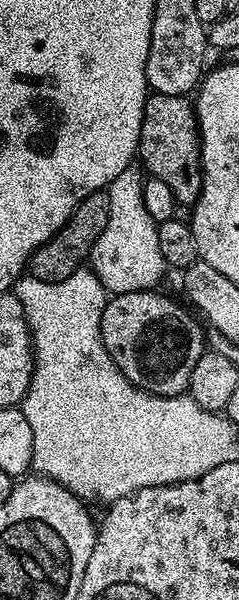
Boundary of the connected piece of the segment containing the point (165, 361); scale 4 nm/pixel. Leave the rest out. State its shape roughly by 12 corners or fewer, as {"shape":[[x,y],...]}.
{"shape":[[160,292],[112,295],[101,339],[129,382],[187,392],[205,328]]}

